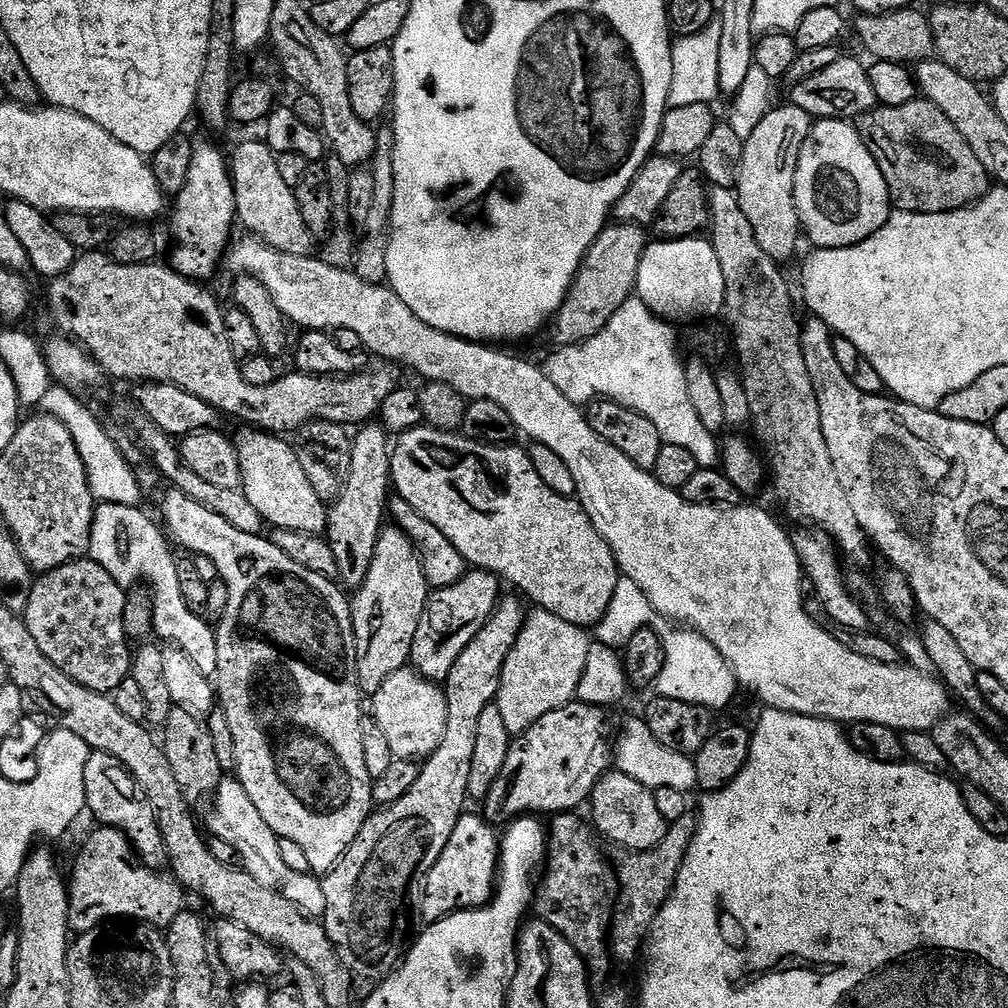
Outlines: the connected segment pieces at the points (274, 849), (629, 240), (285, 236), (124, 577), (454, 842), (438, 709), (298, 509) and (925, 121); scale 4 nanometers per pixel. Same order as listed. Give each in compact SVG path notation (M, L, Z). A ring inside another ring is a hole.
M221 779L214 793L214 810L208 820L209 833L234 846L243 869L257 878L264 886L275 889L287 901L294 902L301 910L313 918L323 917L326 908L326 896L323 883L311 873L290 869L282 859L279 837L274 834L255 809L254 802L241 786L239 779Z
M619 222L609 223L602 229L574 278L567 300L554 317L551 328L557 345L586 342L598 334L618 310L622 310L627 300L633 299L638 268L642 266L644 252L650 243L650 237L644 232L647 231L641 225Z
M263 139L244 140L230 152L232 185L236 195L236 215L244 223L243 231L268 244L274 250L295 256L313 255L314 237L302 222L298 198L293 188L286 186L278 170L277 155L269 150Z
M97 503L94 522L92 523L92 533L90 534L90 546L87 555L93 562L102 566L103 570L109 572L114 582L120 584L125 590L131 589L131 584L135 580L145 580L152 587L152 624L156 627L156 632L161 636L161 641L167 642L173 648L180 648L202 670L202 674L212 678L216 675L218 666L218 642L216 641L216 629L201 613L192 612L190 606L186 606L186 598L182 598L182 590L178 586L178 563L177 557L172 557L172 552L168 549L170 540L162 531L161 525L156 524L143 512L143 507L134 507L114 504Z
M483 815L460 817L454 834L450 834L450 842L446 842L446 850L442 850L424 883L420 918L425 925L436 924L454 912L481 908L492 899L500 866L500 841L497 829Z
M411 667L403 668L390 674L371 700L370 715L378 722L378 730L382 730L395 759L426 758L442 742L442 734L446 734L446 698L439 683L426 679Z
M251 426L241 429L234 436L242 470L240 483L246 498L250 498L250 503L257 508L258 514L262 514L265 525L276 530L321 535L328 527L329 505L318 498L314 486L310 486L310 478L306 478L306 470L302 470L302 462L298 462L295 447L289 441L288 444L284 441L287 439L271 432L261 432Z
M918 98L906 106L877 106L859 117L858 131L886 178L897 212L942 214L978 203L990 190L988 171L958 134L954 122L930 101Z

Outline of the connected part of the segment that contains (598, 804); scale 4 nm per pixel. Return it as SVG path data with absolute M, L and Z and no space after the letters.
M609 770L594 786L591 808L590 820L597 833L605 841L608 839L621 844L628 852L645 852L656 848L668 833L669 821L665 820L664 812L658 810L655 791L642 786L642 782L634 782L634 778L619 770Z

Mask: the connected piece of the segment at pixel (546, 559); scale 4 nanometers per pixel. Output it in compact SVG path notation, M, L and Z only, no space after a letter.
M427 426L399 433L397 440L400 441L397 444L395 441L394 447L391 449L392 488L395 495L406 498L406 502L410 502L410 506L414 506L414 510L418 510L418 514L422 514L422 518L426 518L426 522L434 522L434 526L438 526L438 530L442 530L442 534L446 534L446 538L450 538L450 542L454 542L458 554L462 554L465 565L482 572L493 572L495 576L500 577L505 585L513 584L514 587L521 588L521 590L516 590L523 593L529 601L532 599L536 608L545 608L550 614L558 614L558 618L562 618L562 622L570 622L585 630L595 629L600 619L610 610L610 601L614 599L614 590L617 589L618 582L622 579L616 555L610 550L610 546L602 538L602 534L598 534L594 522L590 522L590 518L575 499L554 494L554 490L550 490L550 486L546 486L546 482L542 482L538 470L534 470L531 455L525 449L523 452L522 449L516 448L517 446L512 444L486 444L482 440L469 438L459 431L445 432L442 428Z

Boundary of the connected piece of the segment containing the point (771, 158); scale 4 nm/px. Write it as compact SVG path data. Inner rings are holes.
M784 102L781 108L772 106L762 122L744 142L744 157L740 177L736 180L735 193L747 221L754 228L754 235L762 250L777 262L788 260L802 241L800 215L794 198L794 178L802 154L802 146L810 134L814 118L798 106Z

